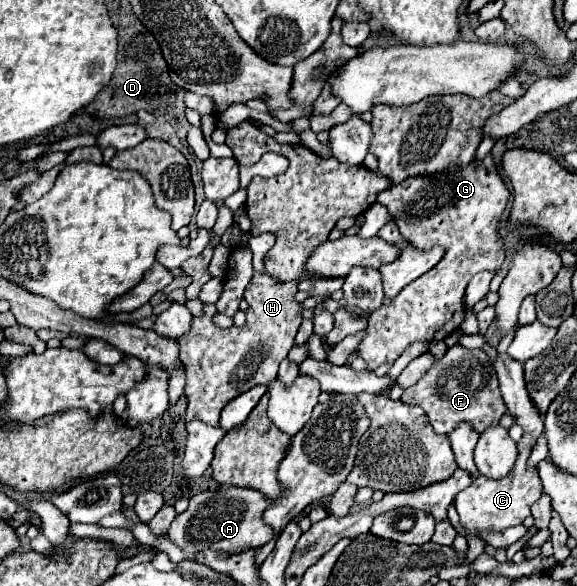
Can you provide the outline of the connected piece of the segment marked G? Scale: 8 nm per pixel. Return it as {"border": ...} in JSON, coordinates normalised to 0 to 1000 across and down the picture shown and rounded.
{"border":[[[842,263],[839,273],[818,273],[808,283],[780,283],[769,294],[756,297],[735,297],[735,300],[714,300],[711,307],[700,307],[669,328],[659,328],[652,345],[669,352],[672,362],[683,369],[693,399],[721,423],[749,423],[749,420],[766,420],[773,427],[769,440],[738,468],[731,468],[724,478],[711,481],[683,512],[676,522],[662,522],[652,532],[641,536],[638,543],[638,560],[627,587],[620,590],[620,608],[634,614],[641,631],[652,631],[666,618],[683,618],[700,594],[711,584],[721,580],[769,580],[797,556],[801,536],[804,536],[804,495],[815,474],[832,464],[832,461],[849,461],[860,464],[867,451],[873,447],[873,406],[867,403],[867,372],[880,345],[880,321],[870,311],[863,287],[853,273],[853,263]]]}

